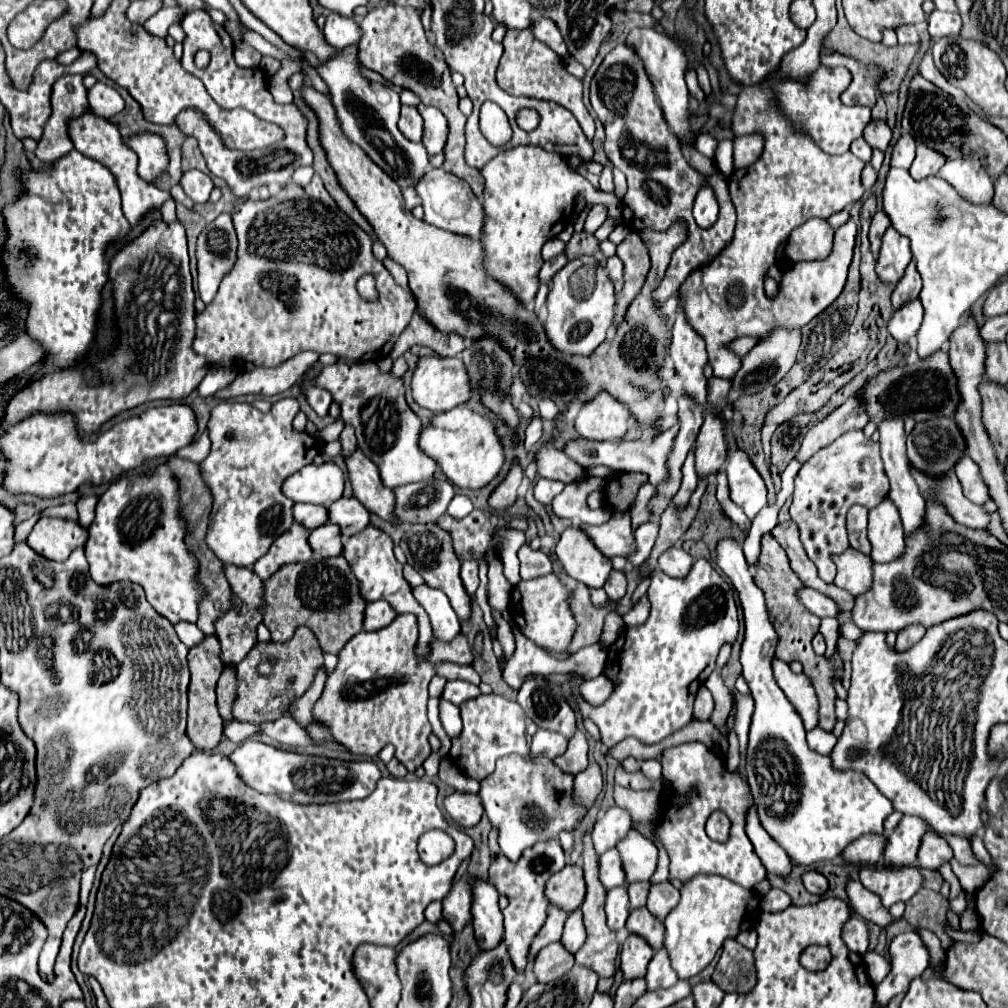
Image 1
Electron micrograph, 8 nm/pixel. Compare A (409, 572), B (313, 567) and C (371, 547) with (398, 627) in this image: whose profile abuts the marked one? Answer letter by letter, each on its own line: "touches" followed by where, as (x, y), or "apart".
A: apart
B: touches (347, 641)
C: touches (417, 635)

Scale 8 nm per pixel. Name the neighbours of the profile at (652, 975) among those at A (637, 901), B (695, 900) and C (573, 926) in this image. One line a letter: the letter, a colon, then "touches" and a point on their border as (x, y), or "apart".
A: apart
B: touches (671, 965)
C: apart

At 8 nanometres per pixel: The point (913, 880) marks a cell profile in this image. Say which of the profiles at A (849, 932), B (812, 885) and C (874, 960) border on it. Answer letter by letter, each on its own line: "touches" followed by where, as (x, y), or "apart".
A: apart
B: apart
C: apart

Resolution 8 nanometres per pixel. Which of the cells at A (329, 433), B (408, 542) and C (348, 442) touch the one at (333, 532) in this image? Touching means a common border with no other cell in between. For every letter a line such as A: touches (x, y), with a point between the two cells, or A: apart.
A: apart
B: apart
C: apart

